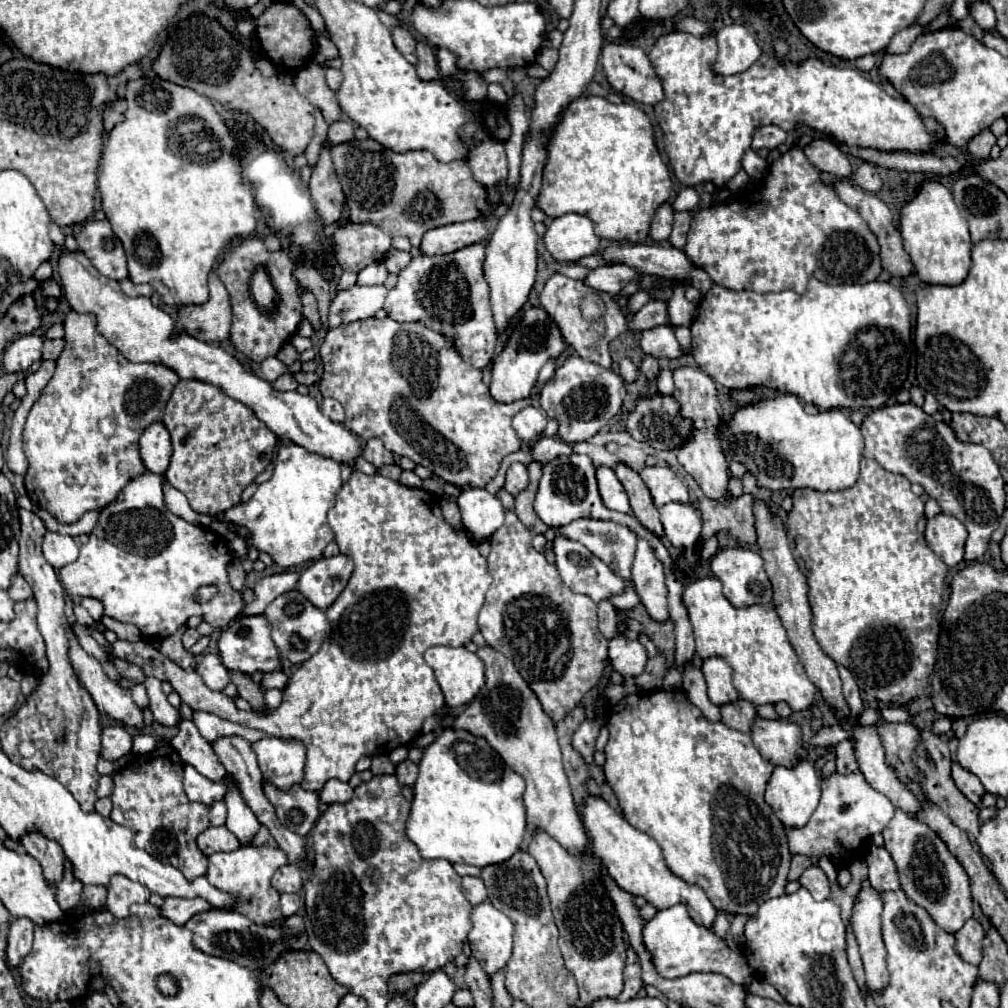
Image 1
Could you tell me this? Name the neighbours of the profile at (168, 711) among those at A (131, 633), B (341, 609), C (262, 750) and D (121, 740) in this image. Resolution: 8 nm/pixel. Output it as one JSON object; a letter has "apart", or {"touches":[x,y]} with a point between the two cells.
{"A":"apart","B":{"touches":[154,677]},"C":"apart","D":"apart"}

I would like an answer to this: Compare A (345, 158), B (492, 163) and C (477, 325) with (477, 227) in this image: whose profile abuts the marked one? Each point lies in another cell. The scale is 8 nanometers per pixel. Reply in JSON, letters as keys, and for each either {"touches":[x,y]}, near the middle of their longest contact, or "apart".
{"A":{"touches":[448,224]},"B":"apart","C":{"touches":[453,251]}}

